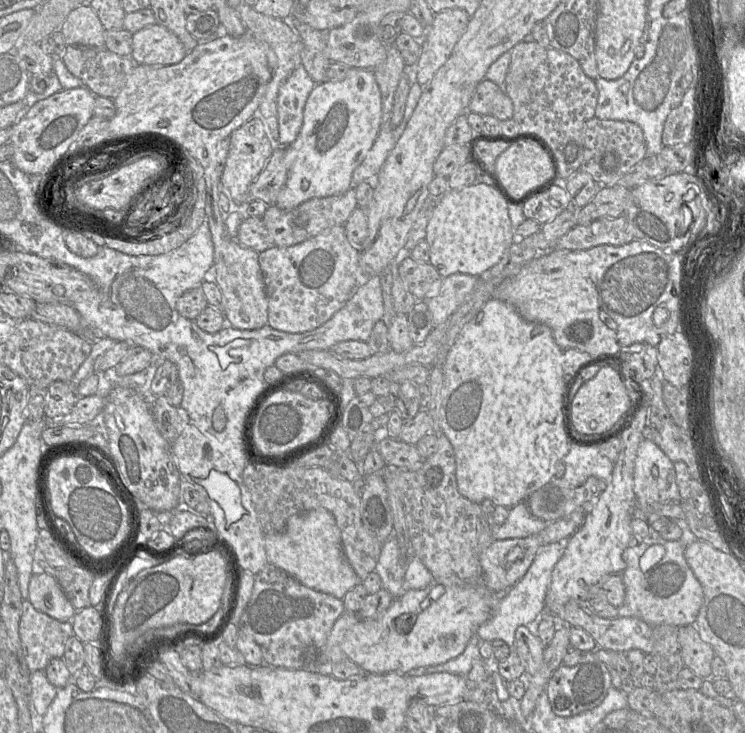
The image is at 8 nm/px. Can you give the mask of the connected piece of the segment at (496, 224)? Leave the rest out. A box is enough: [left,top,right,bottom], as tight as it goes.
[425,183,516,278]

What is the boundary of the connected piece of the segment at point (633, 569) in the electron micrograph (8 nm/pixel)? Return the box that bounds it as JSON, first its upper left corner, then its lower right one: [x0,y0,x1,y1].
[617,528,703,627]

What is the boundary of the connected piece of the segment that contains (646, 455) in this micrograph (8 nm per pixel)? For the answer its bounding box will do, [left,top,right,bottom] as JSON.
[633,439,680,500]

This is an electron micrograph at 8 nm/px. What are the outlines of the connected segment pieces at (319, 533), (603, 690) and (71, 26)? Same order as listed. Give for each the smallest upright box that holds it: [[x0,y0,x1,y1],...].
[[265,508,360,599],[547,651,611,717],[60,4,106,47]]

